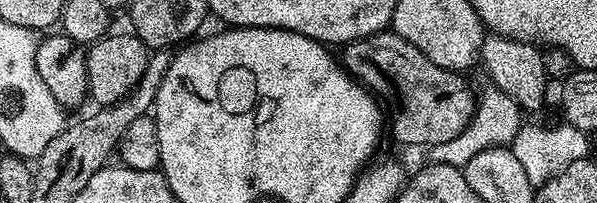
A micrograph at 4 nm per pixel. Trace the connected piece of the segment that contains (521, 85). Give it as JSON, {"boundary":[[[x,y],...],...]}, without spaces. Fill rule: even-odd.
{"boundary":[[[496,34],[486,35],[481,47],[479,64],[485,67],[493,87],[509,95],[526,113],[539,111],[544,100],[555,110],[560,109],[563,102],[564,79],[553,76],[545,84],[545,60],[537,51],[536,47],[527,46],[522,40],[510,40]]]}

